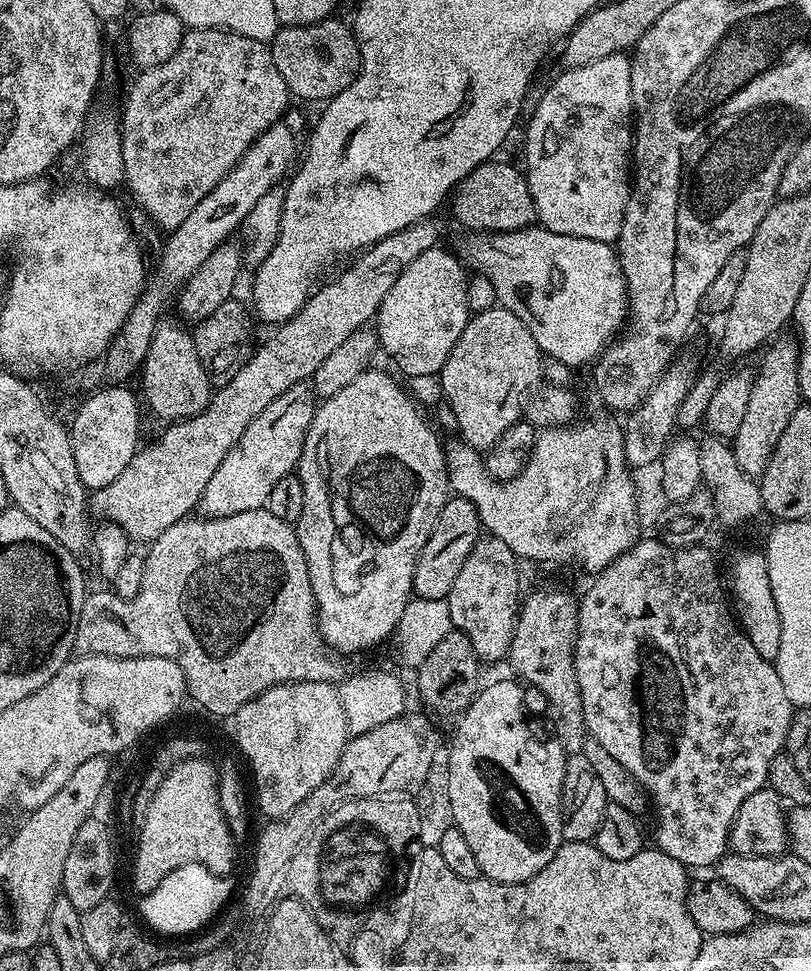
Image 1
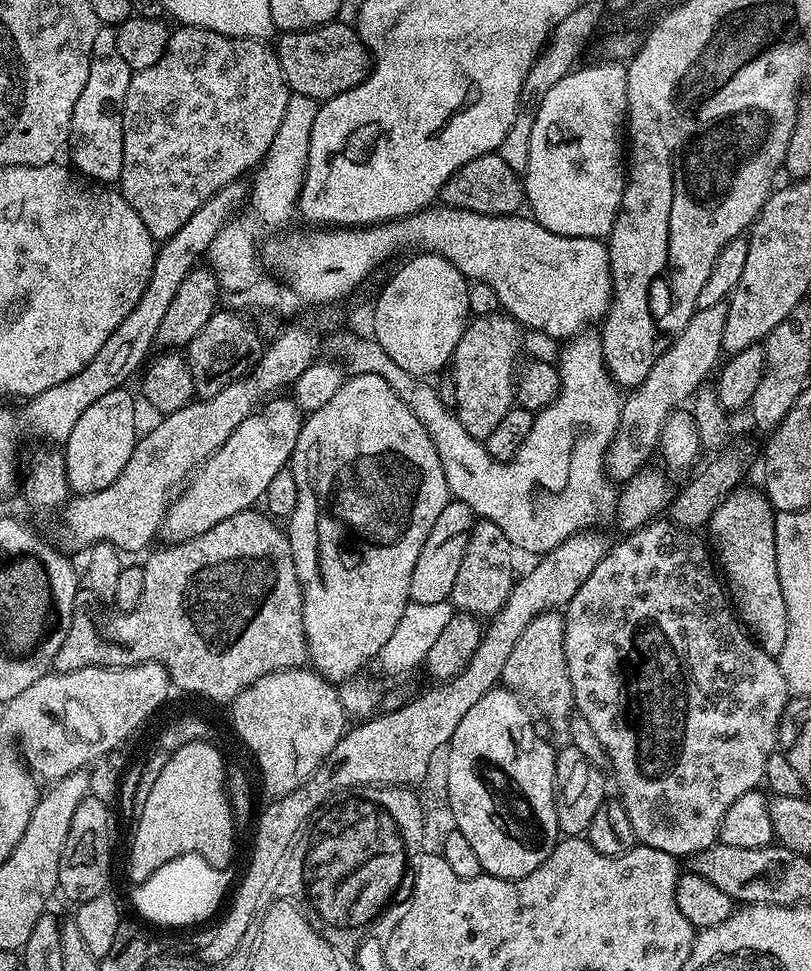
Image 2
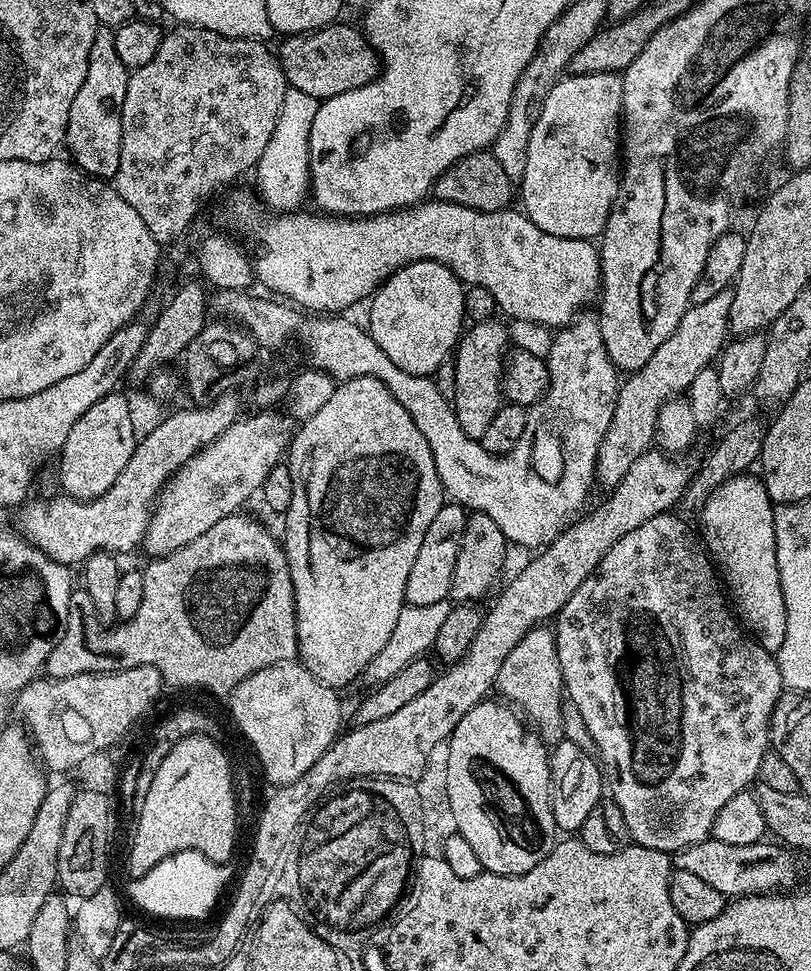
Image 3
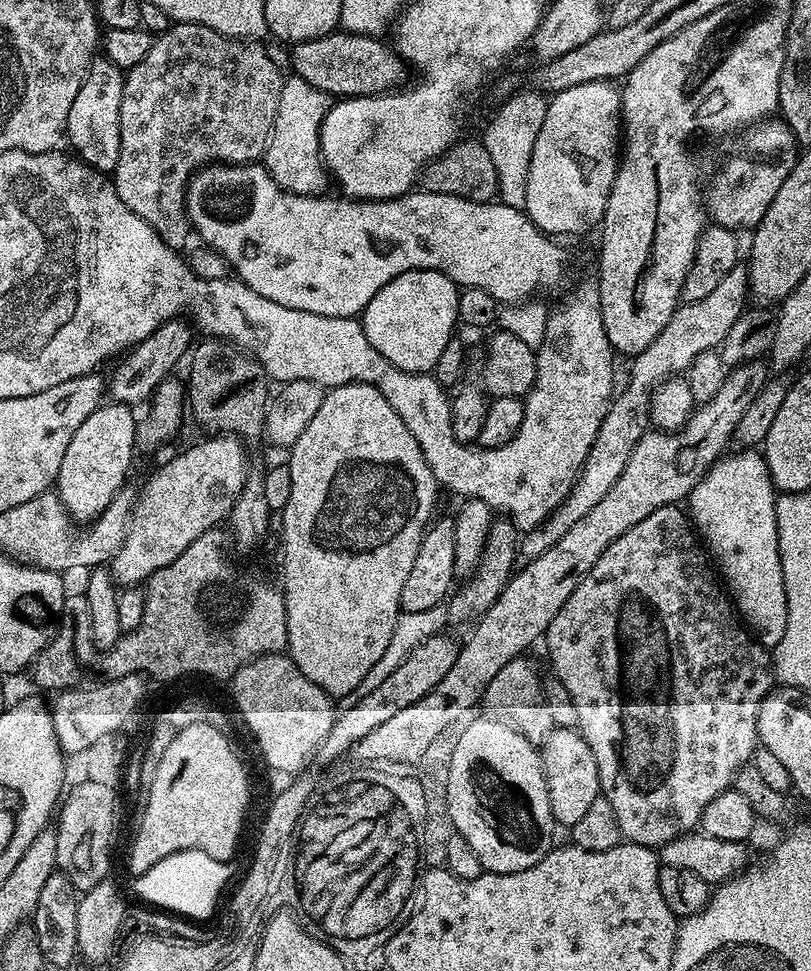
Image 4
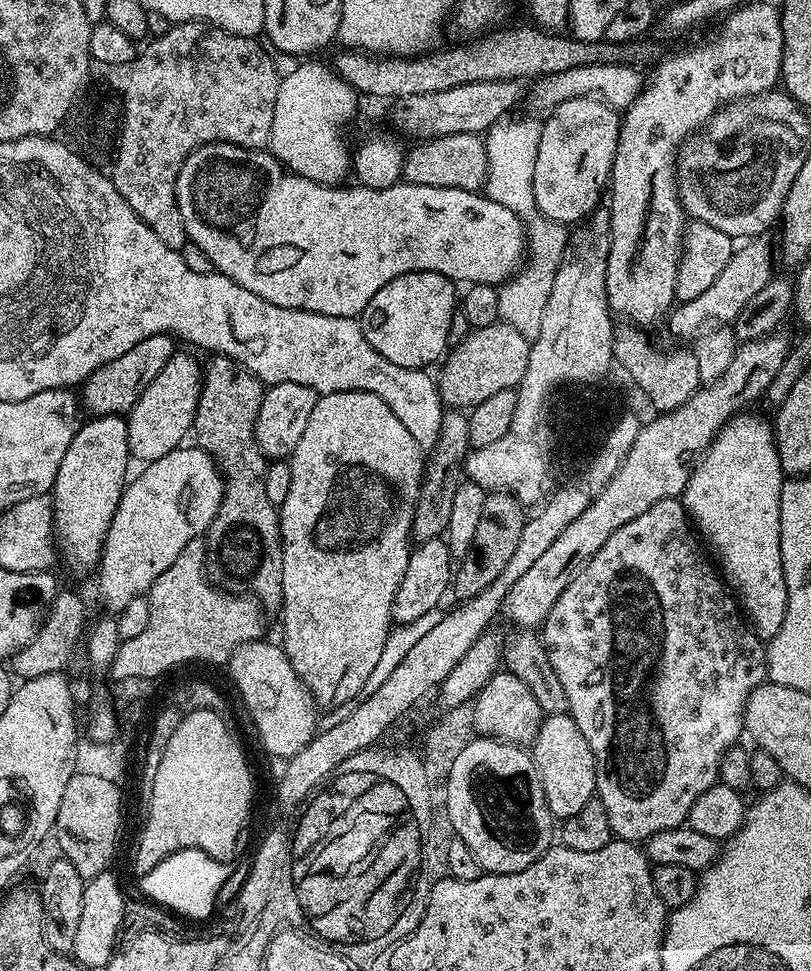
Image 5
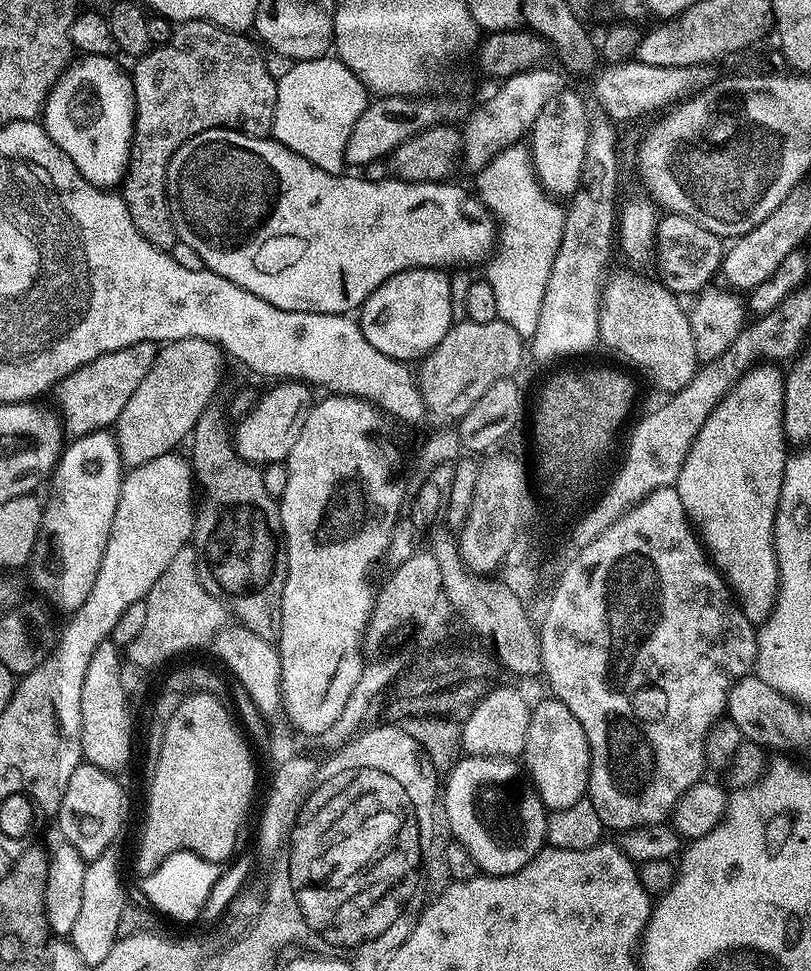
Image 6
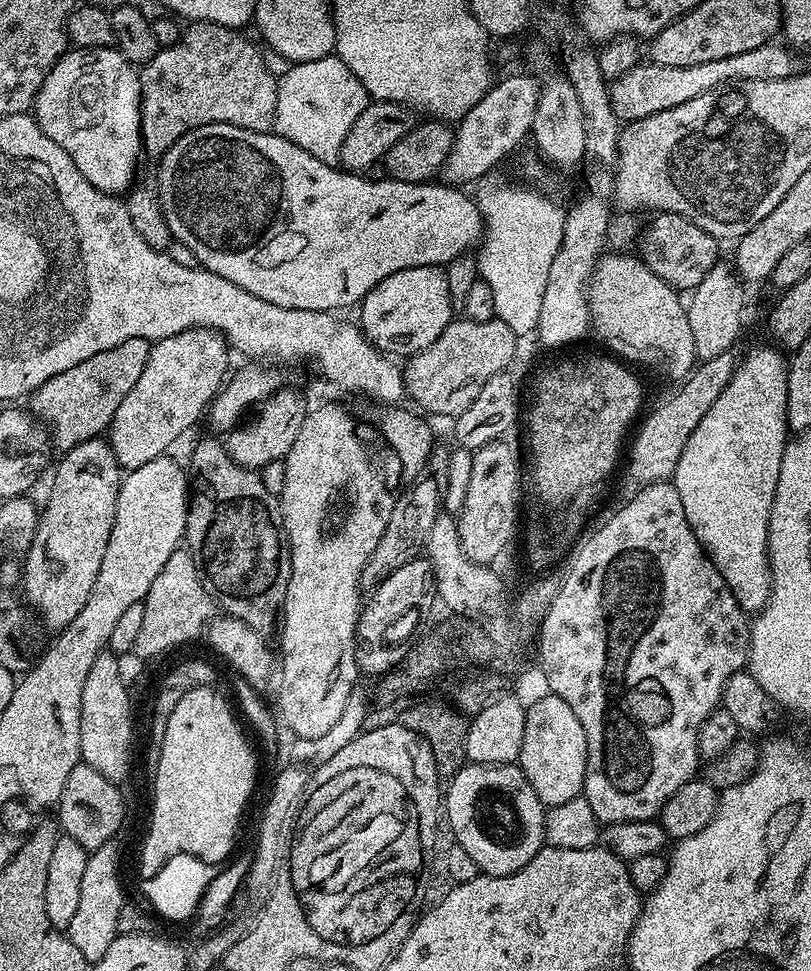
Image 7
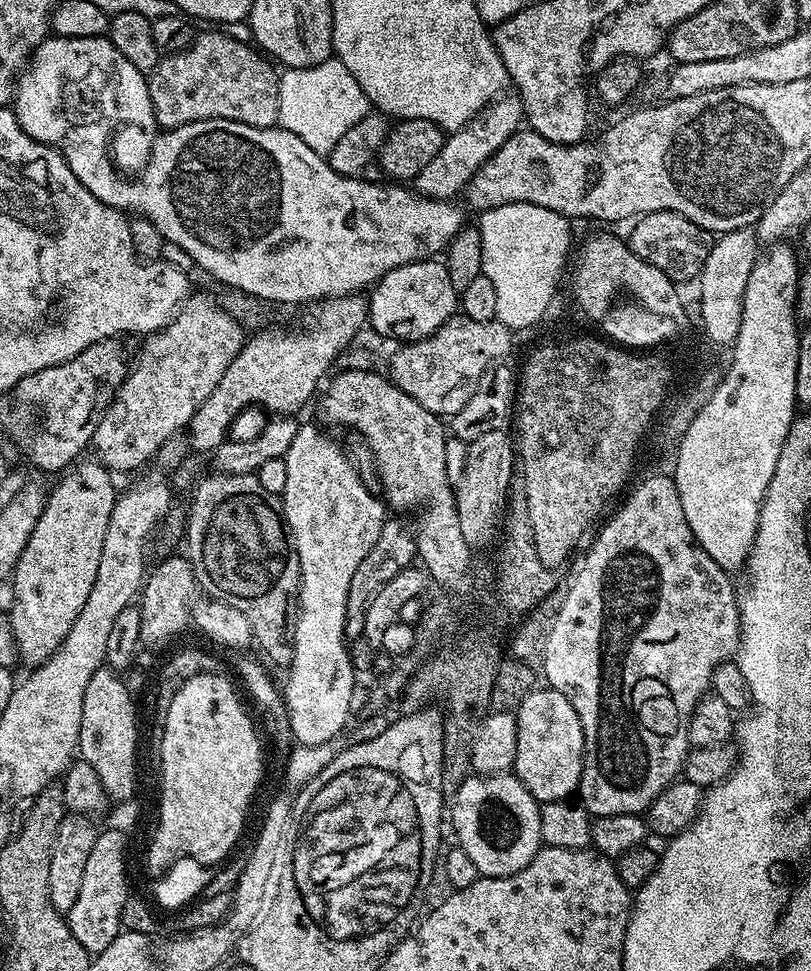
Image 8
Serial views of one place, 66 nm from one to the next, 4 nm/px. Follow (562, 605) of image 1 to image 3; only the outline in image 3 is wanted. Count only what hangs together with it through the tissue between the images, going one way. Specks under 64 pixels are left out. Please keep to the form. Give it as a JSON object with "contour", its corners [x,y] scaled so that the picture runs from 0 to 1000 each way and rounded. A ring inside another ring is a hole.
{"contour":[[[679,646],[655,647],[644,657],[644,661],[639,661],[639,665],[634,665],[634,669],[629,669],[624,682],[619,682],[619,690],[614,690],[609,709],[613,714],[618,713],[615,716],[623,722],[635,726],[652,743],[657,742],[655,745],[672,767],[684,768],[695,761],[693,727],[698,724],[698,714],[693,686],[688,682],[686,653]]]}

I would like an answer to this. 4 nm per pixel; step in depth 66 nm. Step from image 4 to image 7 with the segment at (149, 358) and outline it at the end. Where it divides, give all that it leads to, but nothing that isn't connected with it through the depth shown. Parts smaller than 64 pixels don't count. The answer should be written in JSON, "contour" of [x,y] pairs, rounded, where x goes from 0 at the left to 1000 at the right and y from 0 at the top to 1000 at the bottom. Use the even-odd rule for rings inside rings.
{"contour":[[[160,348],[144,358],[116,365],[116,369],[106,369],[106,373],[86,377],[86,381],[67,385],[62,393],[52,393],[52,398],[47,398],[47,402],[33,409],[33,423],[55,442],[64,441],[62,457],[68,464],[70,461],[70,467],[85,465],[101,455],[132,446],[145,418],[150,418],[150,410],[165,402],[165,393],[170,393],[186,359],[184,351]]]}

